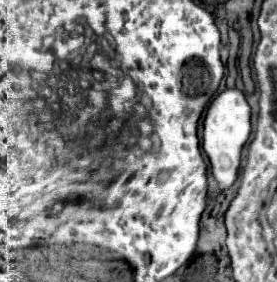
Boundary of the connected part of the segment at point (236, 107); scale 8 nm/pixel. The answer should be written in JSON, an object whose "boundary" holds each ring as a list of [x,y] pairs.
{"boundary":[[[224,89],[220,91],[204,117],[204,131],[202,131],[202,147],[204,153],[210,159],[210,171],[214,179],[218,181],[220,189],[228,189],[236,179],[238,179],[238,169],[240,169],[240,155],[242,147],[248,141],[250,135],[250,105],[244,99],[244,93],[240,89]]]}

